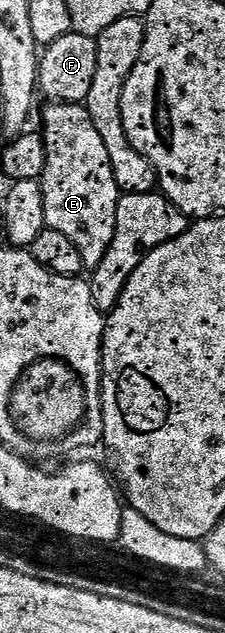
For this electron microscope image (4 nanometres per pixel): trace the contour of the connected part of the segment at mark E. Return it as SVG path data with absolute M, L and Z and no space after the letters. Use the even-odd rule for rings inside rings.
M50 101L45 110L45 130L43 137L48 145L49 165L39 181L45 200L45 224L48 229L63 232L81 252L86 267L96 268L111 248L117 232L117 213L121 203L122 188L113 171L113 157L109 154L95 120L89 114L88 105L80 102Z

